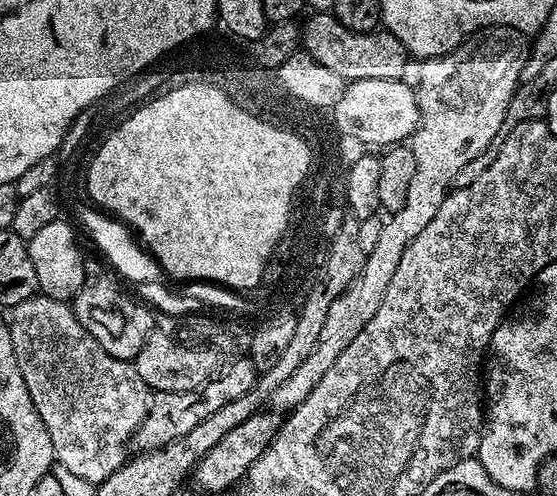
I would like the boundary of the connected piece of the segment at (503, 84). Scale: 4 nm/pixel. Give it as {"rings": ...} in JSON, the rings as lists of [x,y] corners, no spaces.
{"rings":[[[490,26],[465,38],[462,45],[454,48],[450,53],[437,58],[425,58],[419,63],[420,83],[415,83],[414,89],[420,108],[420,123],[417,124],[416,131],[412,133],[410,139],[414,152],[414,180],[406,195],[406,204],[402,204],[398,212],[387,215],[382,233],[378,236],[374,248],[370,248],[365,253],[362,272],[344,289],[342,296],[338,296],[338,300],[330,304],[330,312],[326,316],[322,336],[314,352],[310,352],[305,362],[295,370],[294,376],[290,376],[290,380],[286,380],[286,384],[282,384],[278,392],[274,392],[270,401],[273,411],[288,412],[300,406],[302,400],[306,400],[306,396],[310,396],[310,392],[318,388],[318,380],[322,380],[322,376],[330,372],[334,360],[338,360],[338,356],[342,356],[342,352],[350,348],[350,343],[358,337],[358,332],[362,332],[362,328],[366,328],[366,324],[374,320],[374,312],[378,312],[378,304],[382,304],[382,296],[386,288],[390,288],[390,280],[394,280],[394,272],[398,269],[398,260],[402,260],[402,252],[406,252],[410,240],[414,240],[414,236],[418,236],[418,232],[422,232],[422,228],[426,228],[426,224],[430,224],[430,220],[438,216],[438,208],[442,208],[442,200],[446,200],[446,196],[453,189],[452,181],[492,141],[495,143],[501,137],[505,129],[506,108],[510,108],[510,99],[524,78],[524,65],[529,56],[530,42],[521,31],[514,29],[513,26]]]}

